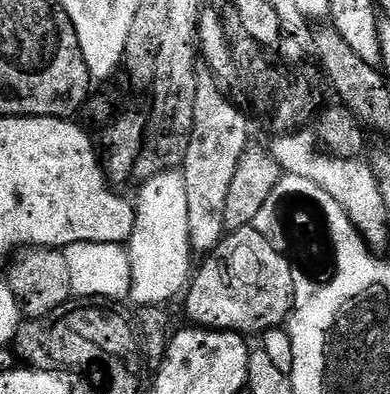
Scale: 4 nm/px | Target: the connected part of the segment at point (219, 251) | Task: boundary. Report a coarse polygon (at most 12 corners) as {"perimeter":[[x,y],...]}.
{"perimeter":[[253,227],[227,232],[184,293],[191,326],[261,335],[292,271]]}

